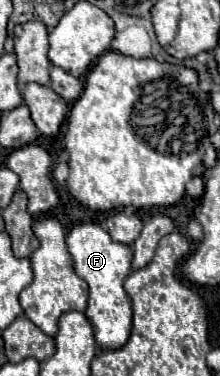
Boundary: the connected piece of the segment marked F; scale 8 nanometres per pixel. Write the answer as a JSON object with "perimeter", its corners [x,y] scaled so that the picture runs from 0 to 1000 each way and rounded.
{"perimeter":[[[359,596],[305,628],[305,660],[332,681],[341,723],[405,755],[405,814],[395,846],[432,872],[432,904],[468,931],[550,926],[595,888],[605,819],[595,793],[577,787],[559,750],[595,729],[605,665],[577,649],[505,638],[495,617],[477,617],[441,596]]]}

